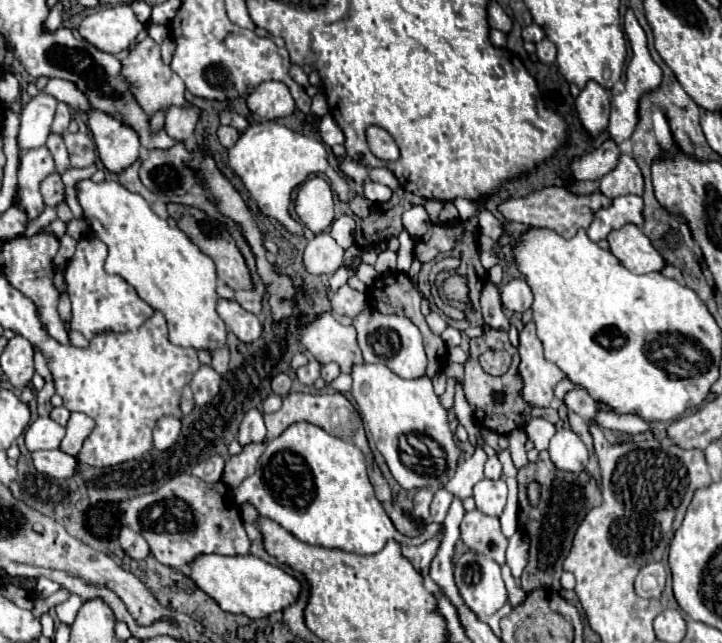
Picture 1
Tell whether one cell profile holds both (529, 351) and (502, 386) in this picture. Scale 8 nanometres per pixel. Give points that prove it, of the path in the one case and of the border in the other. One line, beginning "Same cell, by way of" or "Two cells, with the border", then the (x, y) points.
Two cells, with the border (517, 348), (521, 358), (518, 370), (523, 380), (523, 399), (531, 407), (540, 407), (543, 410), (557, 409)

